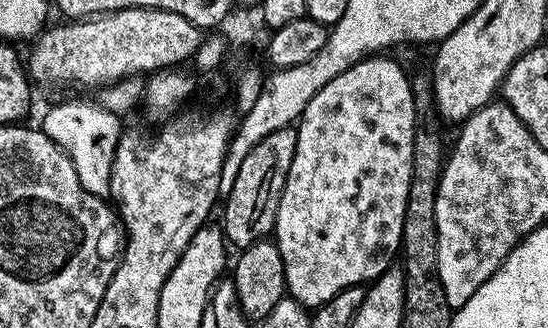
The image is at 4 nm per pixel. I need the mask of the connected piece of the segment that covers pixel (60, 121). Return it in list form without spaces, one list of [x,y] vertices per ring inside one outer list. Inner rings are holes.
[[[63,101],[53,106],[39,125],[45,135],[68,153],[69,159],[75,165],[80,184],[92,195],[101,198],[109,195],[114,155],[123,130],[119,119],[116,112],[107,110],[95,101]]]

